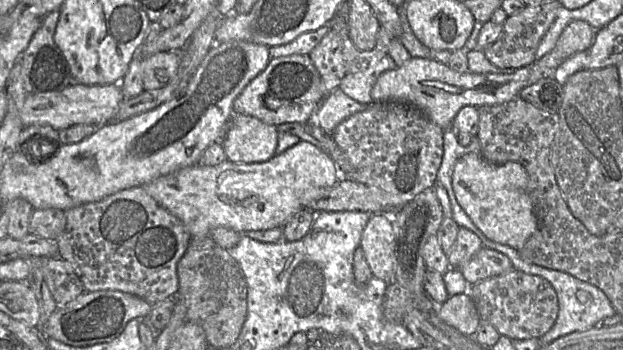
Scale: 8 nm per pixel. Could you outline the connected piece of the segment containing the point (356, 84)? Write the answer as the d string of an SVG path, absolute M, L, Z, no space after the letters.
M387 54L374 67L357 73L346 73L339 84L339 89L356 101L370 105L374 103L371 90L379 75L396 67L395 61Z

